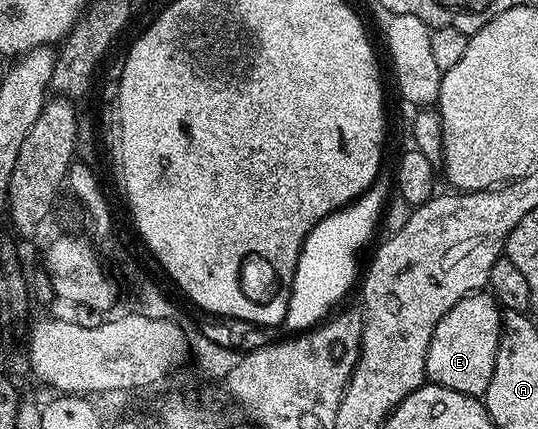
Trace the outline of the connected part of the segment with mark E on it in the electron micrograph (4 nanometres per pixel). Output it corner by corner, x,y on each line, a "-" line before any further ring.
485,291
475,292
456,302
432,330
432,342
428,346
426,378
431,384
439,384
460,394
485,397
488,382
492,382
492,370
496,370
496,350
502,337
504,312
497,299

